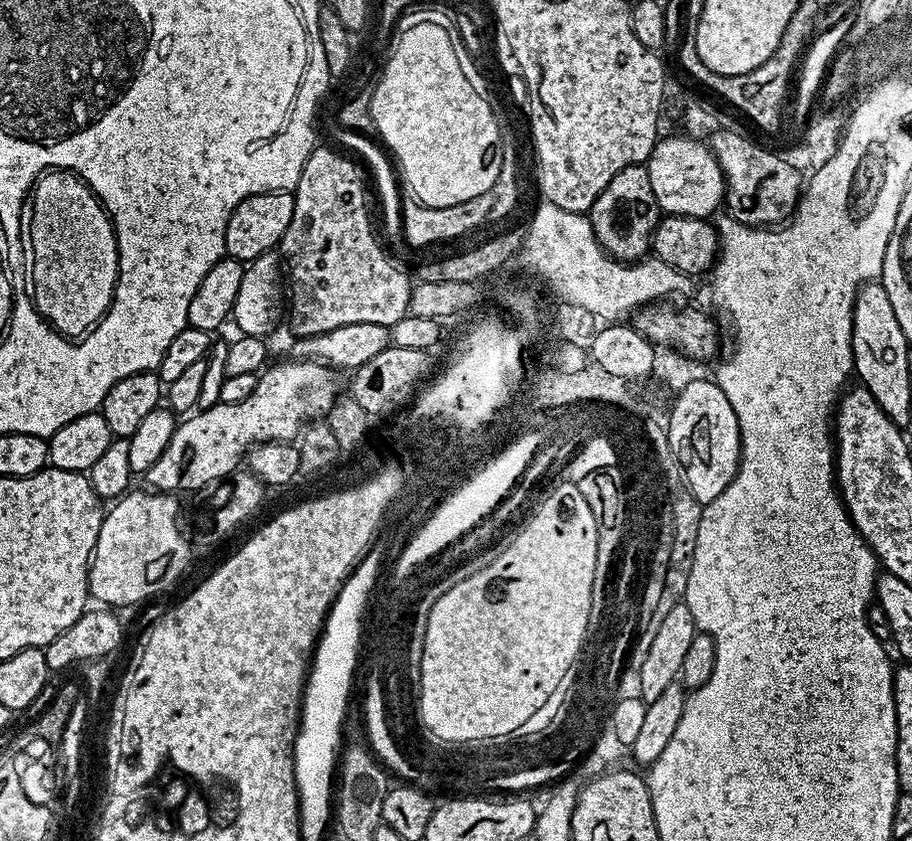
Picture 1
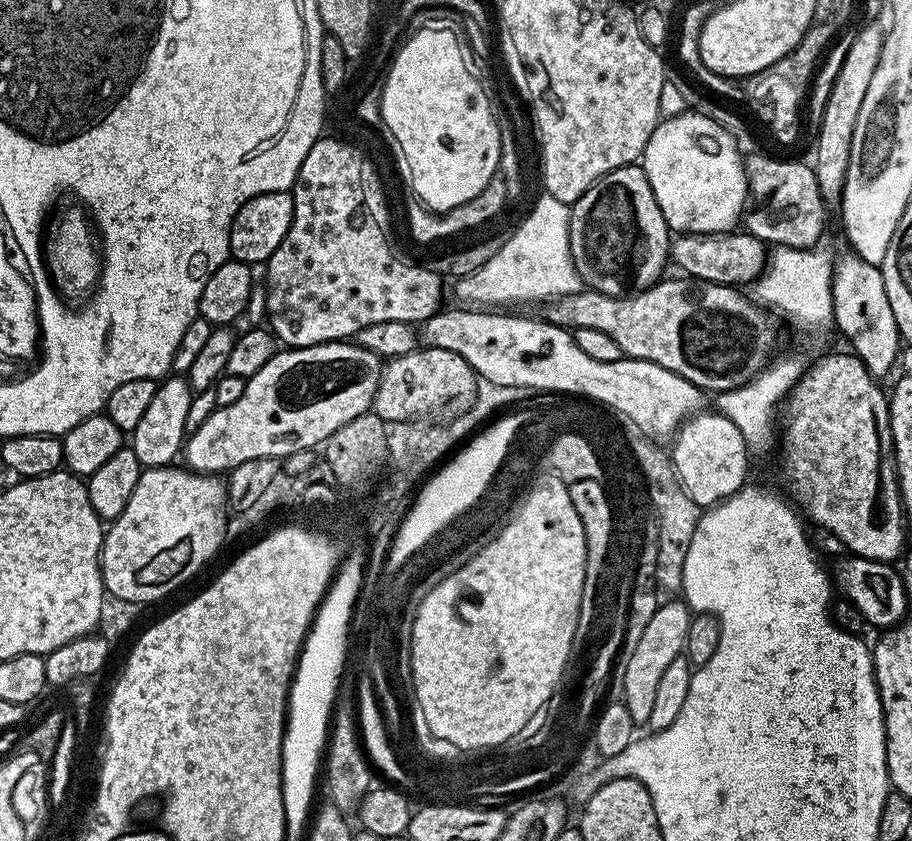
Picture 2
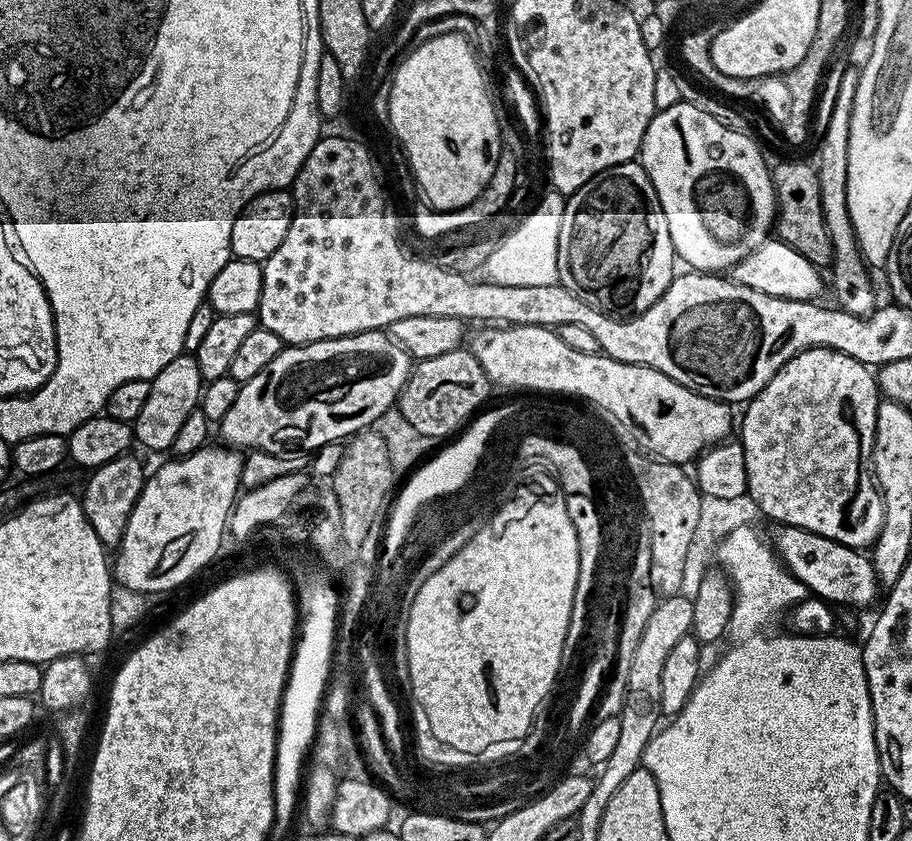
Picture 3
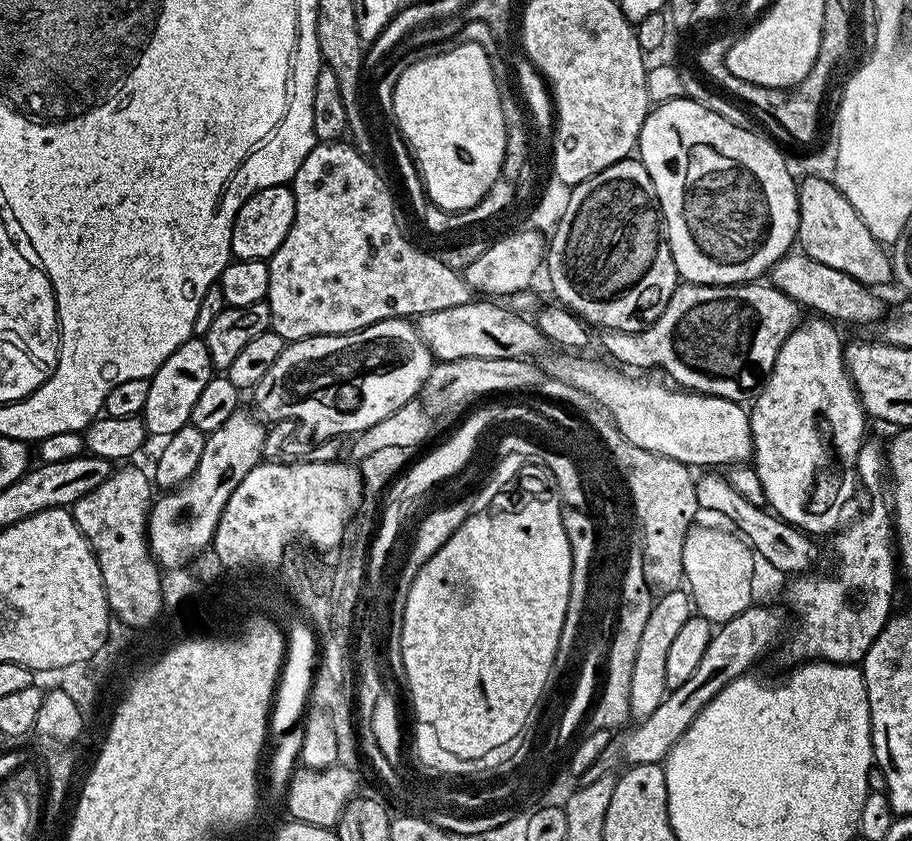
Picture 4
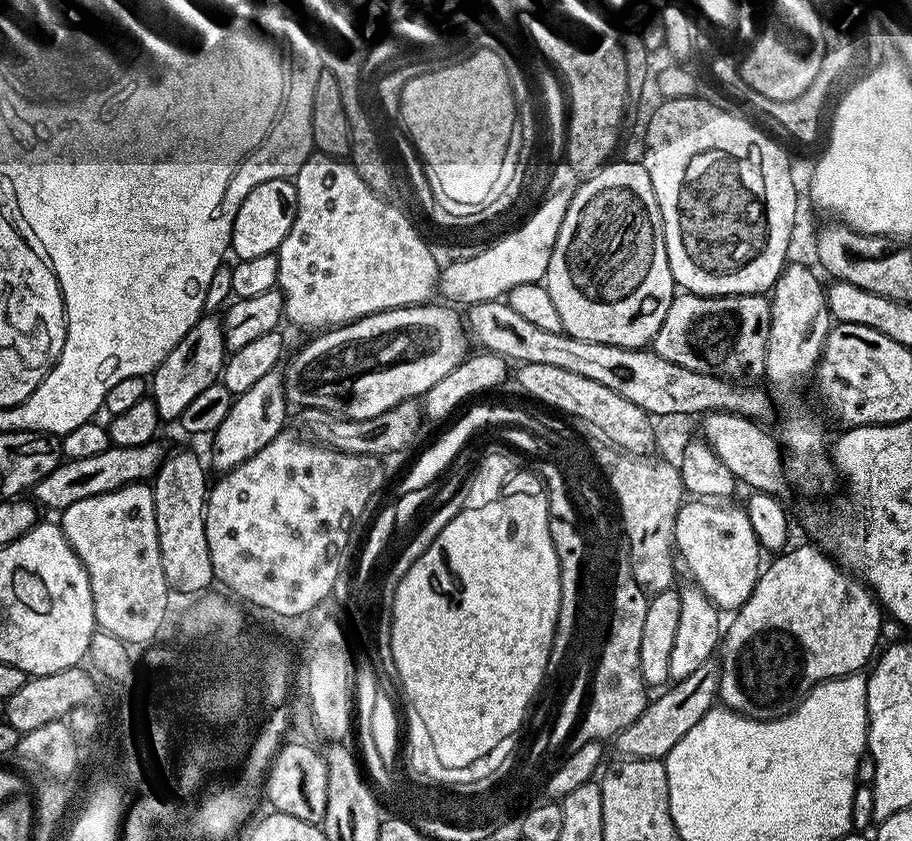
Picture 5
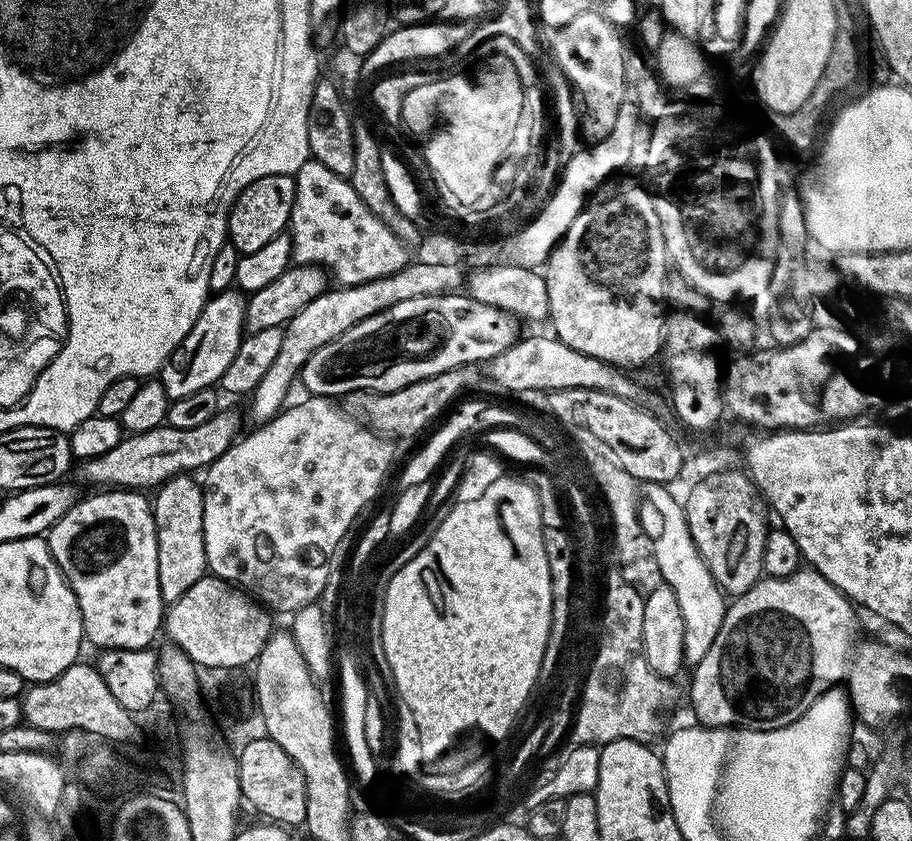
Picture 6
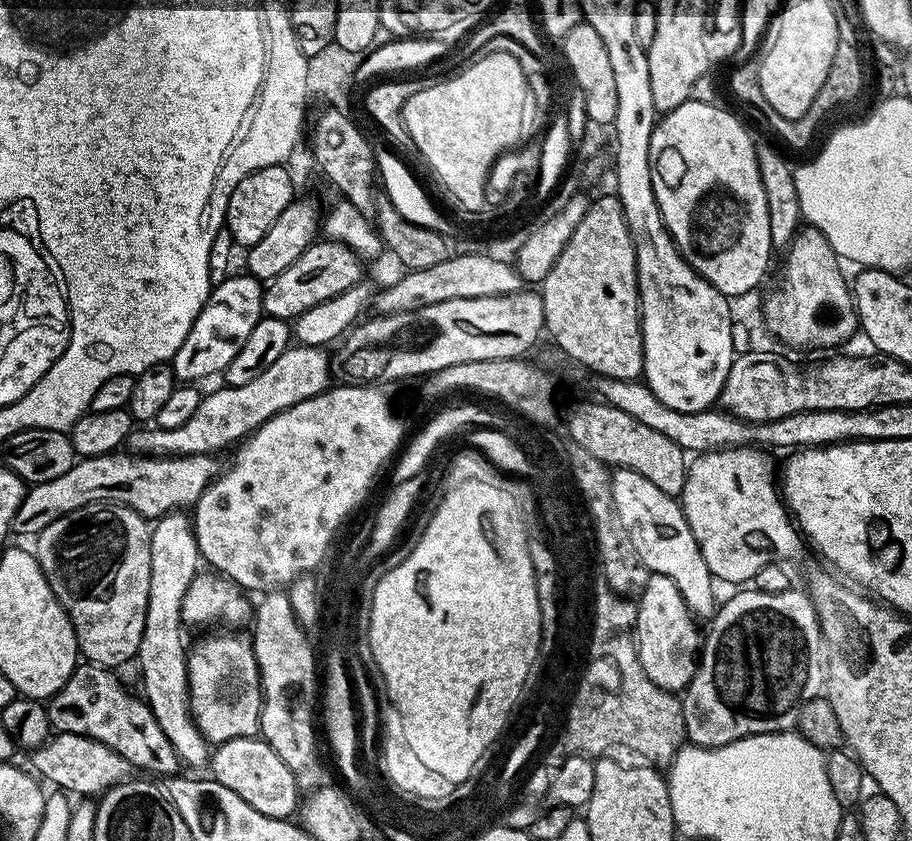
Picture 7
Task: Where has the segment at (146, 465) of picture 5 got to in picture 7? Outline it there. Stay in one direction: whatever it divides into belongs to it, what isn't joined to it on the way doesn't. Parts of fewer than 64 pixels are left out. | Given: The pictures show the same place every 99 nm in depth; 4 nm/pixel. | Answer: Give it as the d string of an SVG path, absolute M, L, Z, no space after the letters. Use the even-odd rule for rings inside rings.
M309 344L290 346L275 360L271 366L266 366L258 378L246 382L246 386L219 386L212 393L201 395L198 410L186 423L177 428L158 428L155 426L137 427L126 441L127 451L141 456L210 456L220 454L223 448L239 445L241 441L252 435L257 428L261 428L272 416L286 411L290 406L302 402L306 398L314 398L318 394L328 391L330 381L334 376L334 364L323 347L315 348Z

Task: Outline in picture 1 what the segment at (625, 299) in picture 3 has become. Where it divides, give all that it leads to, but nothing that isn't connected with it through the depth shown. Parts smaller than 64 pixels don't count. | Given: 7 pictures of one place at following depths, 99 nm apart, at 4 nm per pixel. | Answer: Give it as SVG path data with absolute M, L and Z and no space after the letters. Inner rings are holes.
M633 166L614 174L606 190L598 194L594 206L590 209L596 241L612 259L621 262L635 262L649 255L652 232L661 216L660 207L654 198L654 190L650 190L648 169L644 166Z

